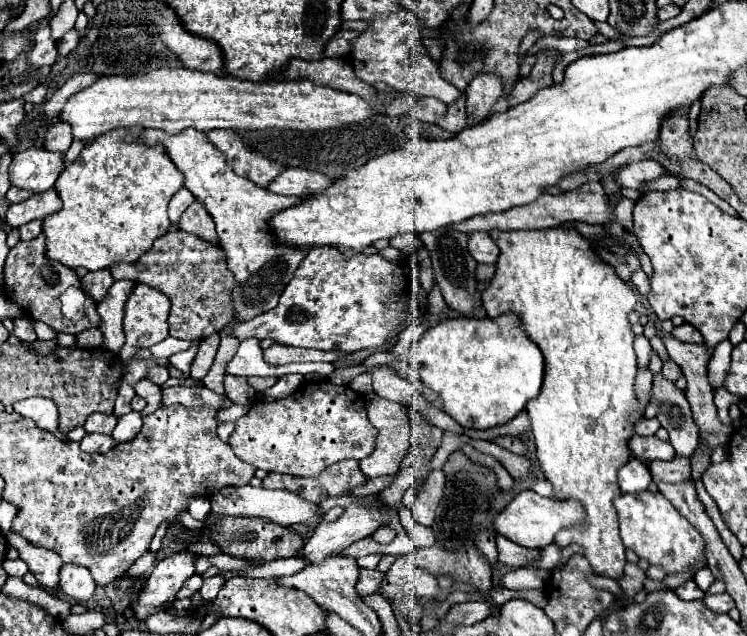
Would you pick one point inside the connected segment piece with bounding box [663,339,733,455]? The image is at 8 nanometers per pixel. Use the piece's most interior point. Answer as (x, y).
(693, 358)

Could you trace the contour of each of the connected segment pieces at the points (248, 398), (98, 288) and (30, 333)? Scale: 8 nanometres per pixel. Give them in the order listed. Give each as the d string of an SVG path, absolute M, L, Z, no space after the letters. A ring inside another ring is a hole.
M226 374L224 377L224 389L227 397L234 404L246 405L252 403L256 397L256 391L248 385L247 379L242 376Z
M99 269L99 271L89 271L83 279L81 279L81 287L87 295L91 295L95 301L103 301L103 297L107 295L107 289L115 283L113 275L109 273L109 269Z
M27 317L15 319L13 323L15 323L13 335L15 335L19 341L23 341L23 343L33 343L33 341L37 341L37 335L35 335L35 331L33 331L33 325L31 325L31 321L29 321Z

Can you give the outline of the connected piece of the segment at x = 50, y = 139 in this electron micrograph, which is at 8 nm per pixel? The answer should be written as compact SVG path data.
M55 123L47 129L45 135L45 149L49 151L67 151L69 145L73 141L73 133L71 133L71 125L69 123Z

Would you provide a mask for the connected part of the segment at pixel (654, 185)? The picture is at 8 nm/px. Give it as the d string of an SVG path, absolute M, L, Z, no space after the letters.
M663 175L663 177L647 183L641 189L641 193L647 193L647 191L667 191L667 189L677 189L677 187L681 187L681 183L679 183L679 179L675 175Z

